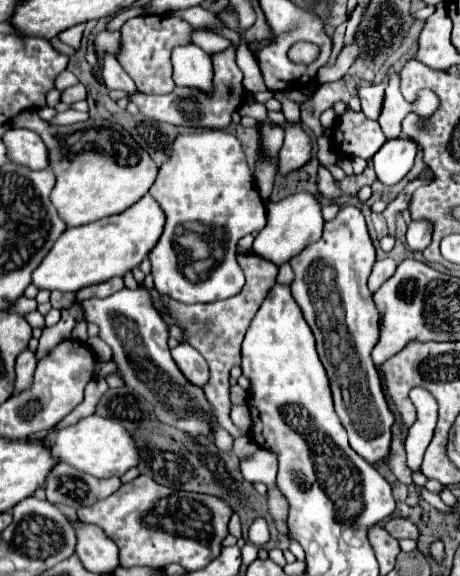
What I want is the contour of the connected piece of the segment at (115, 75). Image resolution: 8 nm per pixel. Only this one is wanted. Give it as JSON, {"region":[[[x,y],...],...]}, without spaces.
{"region":[[[106,56],[104,58],[102,76],[104,76],[104,86],[108,90],[124,90],[128,94],[132,94],[136,90],[134,80],[124,72],[124,68],[114,56]]]}

